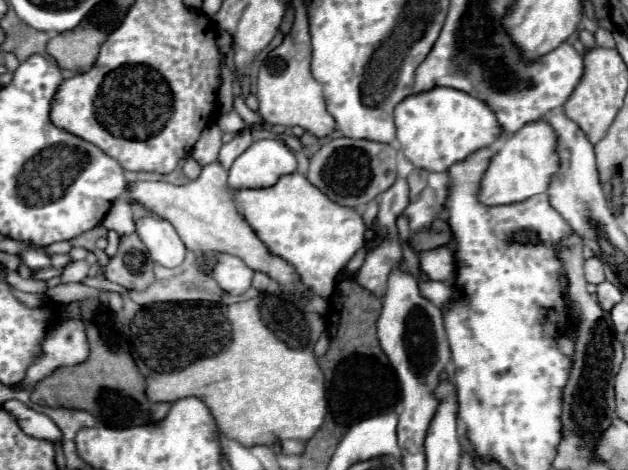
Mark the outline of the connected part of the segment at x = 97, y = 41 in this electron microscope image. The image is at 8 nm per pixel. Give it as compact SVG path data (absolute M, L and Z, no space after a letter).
M80 23L76 29L52 37L48 41L48 53L62 69L84 73L96 63L100 45L106 41L106 37L108 35L104 31L88 23Z

